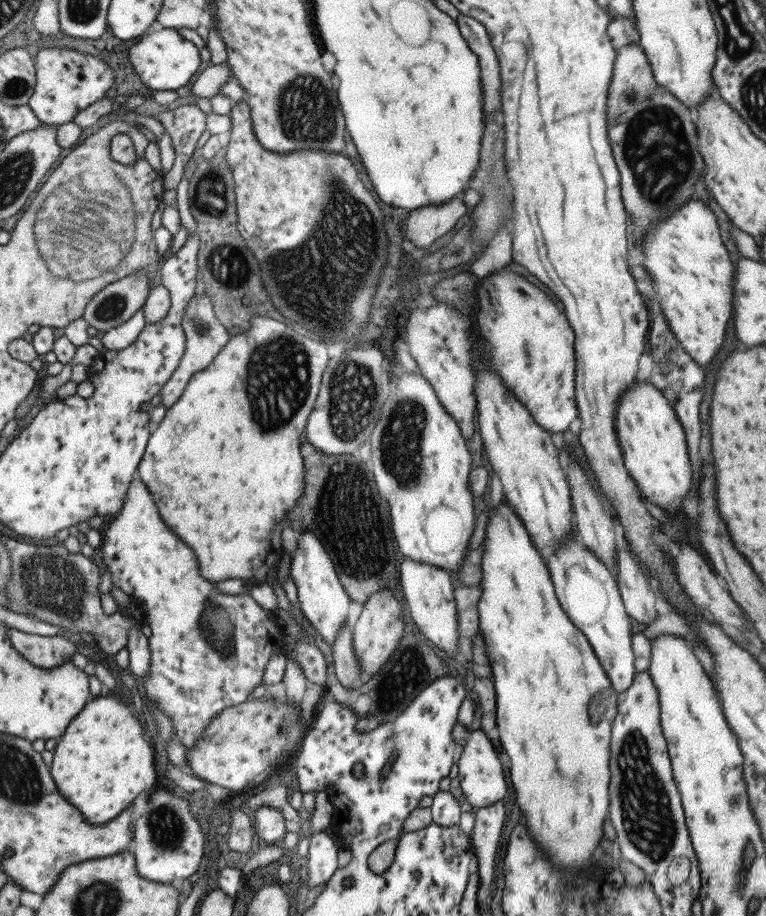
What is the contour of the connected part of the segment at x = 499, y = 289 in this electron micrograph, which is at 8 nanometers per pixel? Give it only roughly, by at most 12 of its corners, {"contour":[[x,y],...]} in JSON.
{"contour":[[505,267],[479,279],[485,363],[548,432],[579,416],[575,332]]}

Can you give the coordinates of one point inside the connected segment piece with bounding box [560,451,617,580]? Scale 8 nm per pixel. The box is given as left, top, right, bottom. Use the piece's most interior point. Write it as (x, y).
(593, 520)

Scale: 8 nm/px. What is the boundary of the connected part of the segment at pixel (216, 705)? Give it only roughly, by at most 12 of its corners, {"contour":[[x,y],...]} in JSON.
{"contour":[[137,472],[98,548],[152,630],[147,700],[188,752],[286,633],[224,595]]}

